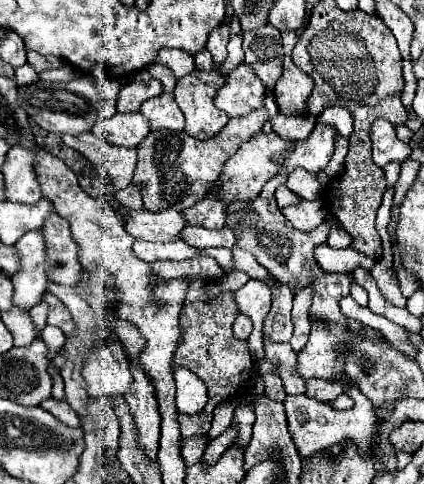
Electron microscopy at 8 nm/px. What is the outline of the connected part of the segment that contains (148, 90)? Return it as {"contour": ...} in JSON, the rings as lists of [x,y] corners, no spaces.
{"contour":[[[155,78],[149,82],[129,82],[121,88],[117,100],[117,112],[139,112],[145,100],[151,100],[163,92],[163,84]]]}

